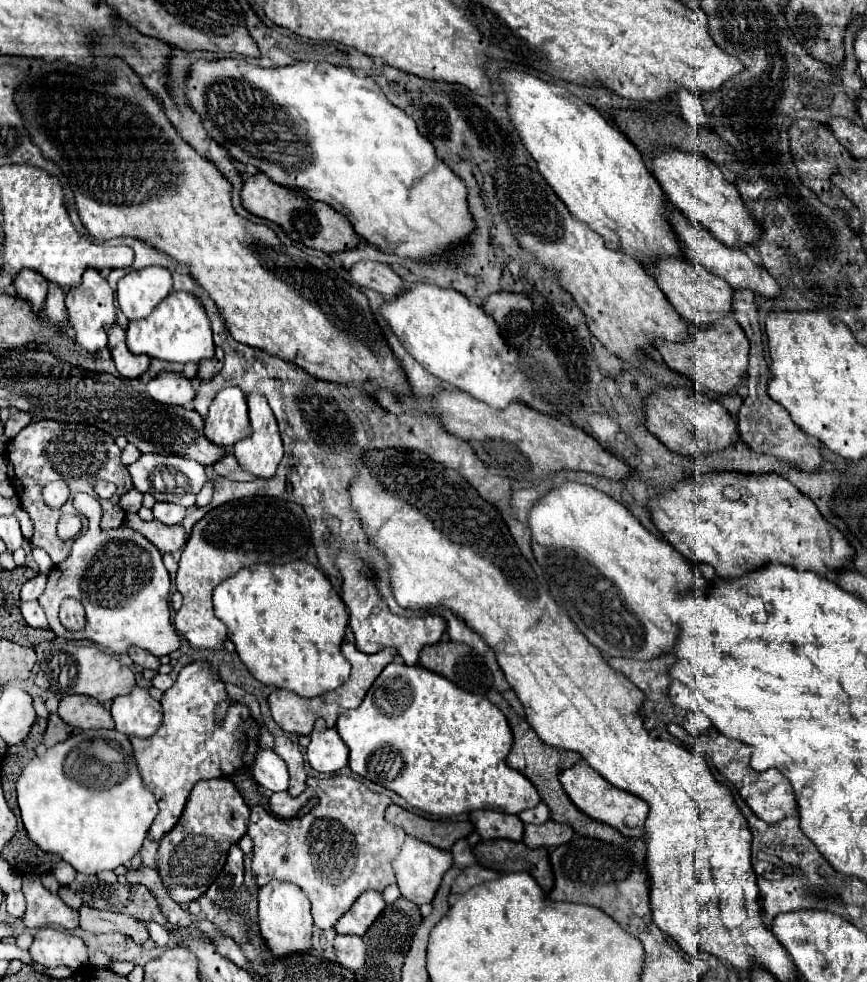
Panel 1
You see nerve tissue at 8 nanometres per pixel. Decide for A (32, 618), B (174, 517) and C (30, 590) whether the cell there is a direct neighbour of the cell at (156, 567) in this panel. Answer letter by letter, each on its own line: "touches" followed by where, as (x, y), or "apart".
A: touches (44, 613)
B: apart
C: touches (44, 587)

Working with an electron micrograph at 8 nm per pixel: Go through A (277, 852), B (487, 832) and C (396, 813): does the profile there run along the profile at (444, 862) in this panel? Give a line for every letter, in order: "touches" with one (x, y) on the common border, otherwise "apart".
A: touches (395, 858)
B: apart
C: touches (429, 843)

